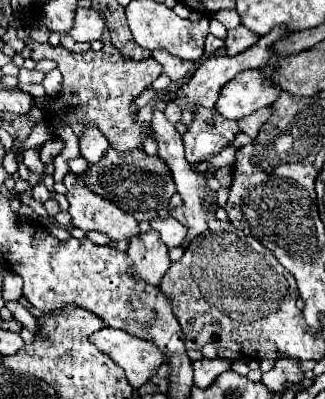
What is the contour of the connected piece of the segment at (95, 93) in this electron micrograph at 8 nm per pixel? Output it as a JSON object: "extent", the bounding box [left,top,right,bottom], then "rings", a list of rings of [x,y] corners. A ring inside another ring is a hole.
{"extent":[24,38,162,151],"rings":[[[31,38],[24,42],[32,47],[32,60],[55,60],[62,71],[64,81],[60,93],[44,103],[44,121],[48,123],[52,135],[56,135],[58,121],[64,121],[72,127],[76,137],[82,137],[86,123],[94,123],[104,133],[110,147],[116,147],[116,151],[132,151],[132,147],[142,147],[144,137],[156,139],[156,135],[152,135],[152,127],[136,121],[138,109],[134,105],[134,99],[162,75],[162,65],[156,59],[128,59],[120,55],[112,43],[104,45],[100,51],[90,49],[86,53],[70,53],[62,45],[54,47],[50,43],[36,43]]]}

